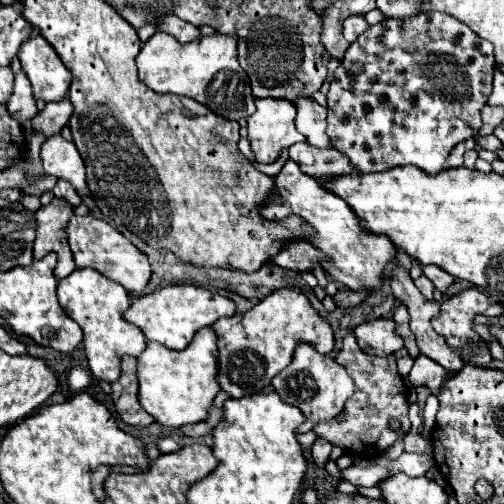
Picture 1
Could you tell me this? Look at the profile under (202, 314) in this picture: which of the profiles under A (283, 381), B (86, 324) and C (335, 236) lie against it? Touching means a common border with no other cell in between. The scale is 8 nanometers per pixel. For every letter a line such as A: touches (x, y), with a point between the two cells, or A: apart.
A: apart
B: touches (133, 323)
C: apart

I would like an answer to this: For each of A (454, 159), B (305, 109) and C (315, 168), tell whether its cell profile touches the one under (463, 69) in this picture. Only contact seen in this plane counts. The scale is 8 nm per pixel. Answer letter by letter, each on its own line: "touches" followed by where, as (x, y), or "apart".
A: touches (450, 152)
B: touches (326, 127)
C: touches (345, 156)

